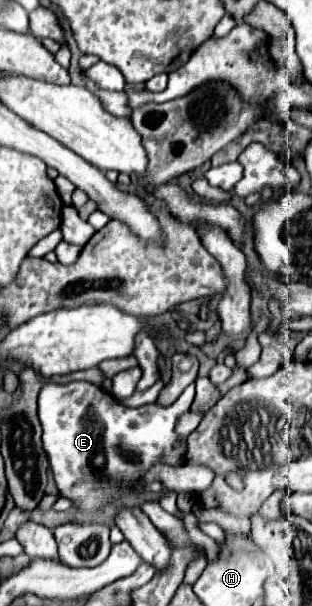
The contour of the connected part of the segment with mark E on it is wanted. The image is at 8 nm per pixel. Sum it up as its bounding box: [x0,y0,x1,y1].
[38,382,200,514]

